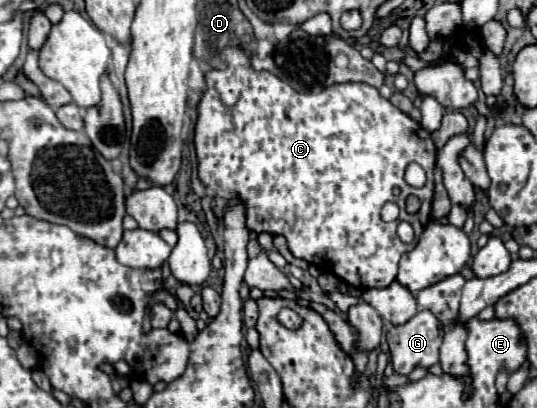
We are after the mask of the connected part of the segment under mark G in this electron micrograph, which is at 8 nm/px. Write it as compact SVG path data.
M420 311L408 323L390 327L386 341L394 371L400 375L410 375L410 371L418 365L430 367L438 363L442 327L430 311Z

